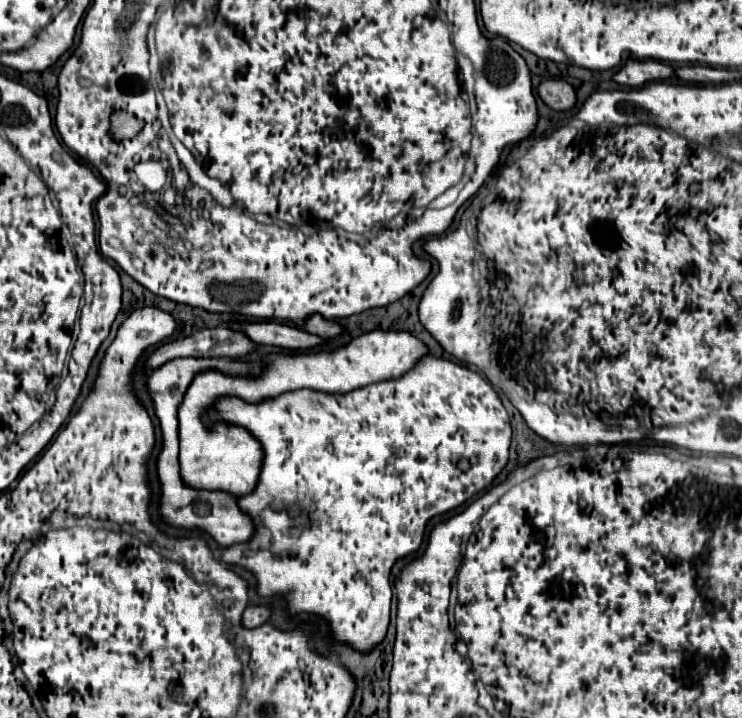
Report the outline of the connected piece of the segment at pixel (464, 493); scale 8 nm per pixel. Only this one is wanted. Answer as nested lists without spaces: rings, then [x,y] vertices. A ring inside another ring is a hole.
[[[432,355],[424,357],[414,369],[410,369],[400,379],[366,385],[362,389],[346,394],[326,395],[326,393],[314,393],[314,391],[294,391],[294,393],[278,395],[274,399],[266,399],[264,403],[258,403],[258,405],[244,403],[236,397],[224,397],[218,401],[216,413],[208,415],[204,421],[210,423],[214,419],[224,419],[228,423],[246,427],[262,443],[264,463],[262,463],[260,483],[250,495],[254,503],[252,507],[270,507],[270,509],[286,511],[286,513],[306,513],[306,517],[322,517],[322,537],[318,537],[318,553],[314,553],[314,609],[310,609],[310,613],[322,615],[332,625],[332,633],[338,637],[338,641],[348,641],[358,651],[370,651],[386,635],[388,621],[390,621],[390,601],[392,601],[392,589],[390,589],[388,577],[390,577],[390,569],[394,561],[398,557],[418,551],[424,537],[424,527],[432,517],[460,507],[466,499],[474,497],[476,493],[480,493],[484,487],[492,483],[492,479],[508,463],[508,449],[510,449],[510,435],[512,435],[508,413],[498,393],[492,389],[492,385],[484,381],[476,371],[470,371],[448,359],[436,359]]]

